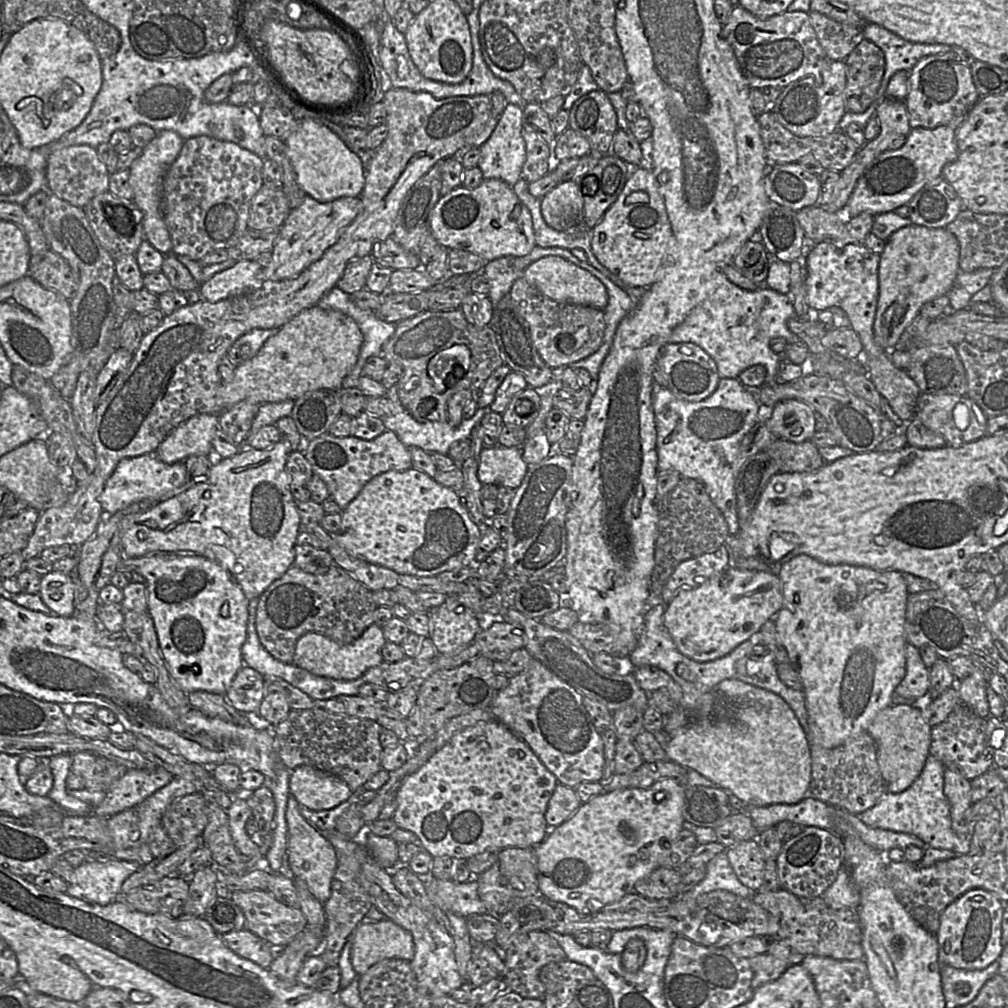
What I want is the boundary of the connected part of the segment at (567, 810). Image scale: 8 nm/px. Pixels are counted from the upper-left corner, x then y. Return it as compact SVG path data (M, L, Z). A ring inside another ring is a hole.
M557 783L548 802L545 820L550 828L555 828L569 819L580 807L582 802L575 788Z

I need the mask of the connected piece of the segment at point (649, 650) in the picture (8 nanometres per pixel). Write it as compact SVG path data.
M665 604L655 605L647 612L644 625L639 634L638 645L629 655L633 667L655 666L667 674L679 684L684 693L701 695L712 689L724 679L737 679L758 688L770 691L780 696L792 709L799 724L803 728L806 737L808 732L807 709L803 690L794 690L786 686L778 677L777 663L771 651L764 655L753 654L754 645L746 640L731 652L715 660L698 662L692 660L679 652L669 632L663 623Z

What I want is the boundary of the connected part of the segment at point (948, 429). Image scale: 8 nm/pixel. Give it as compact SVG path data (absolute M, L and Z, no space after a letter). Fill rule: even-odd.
M921 394L916 404L916 417L929 429L942 435L948 445L959 447L966 443L975 441L987 435L987 419L984 423L978 421L973 409L973 402L968 396L960 396L954 394ZM958 404L964 404L969 412L969 426L966 429L959 429L954 421L954 408Z

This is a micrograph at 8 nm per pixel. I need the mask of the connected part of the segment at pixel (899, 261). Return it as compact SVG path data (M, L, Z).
M912 224L893 233L886 242L879 264L879 299L874 321L874 337L887 351L896 349L922 306L955 286L959 273L960 247L946 228L927 228Z

